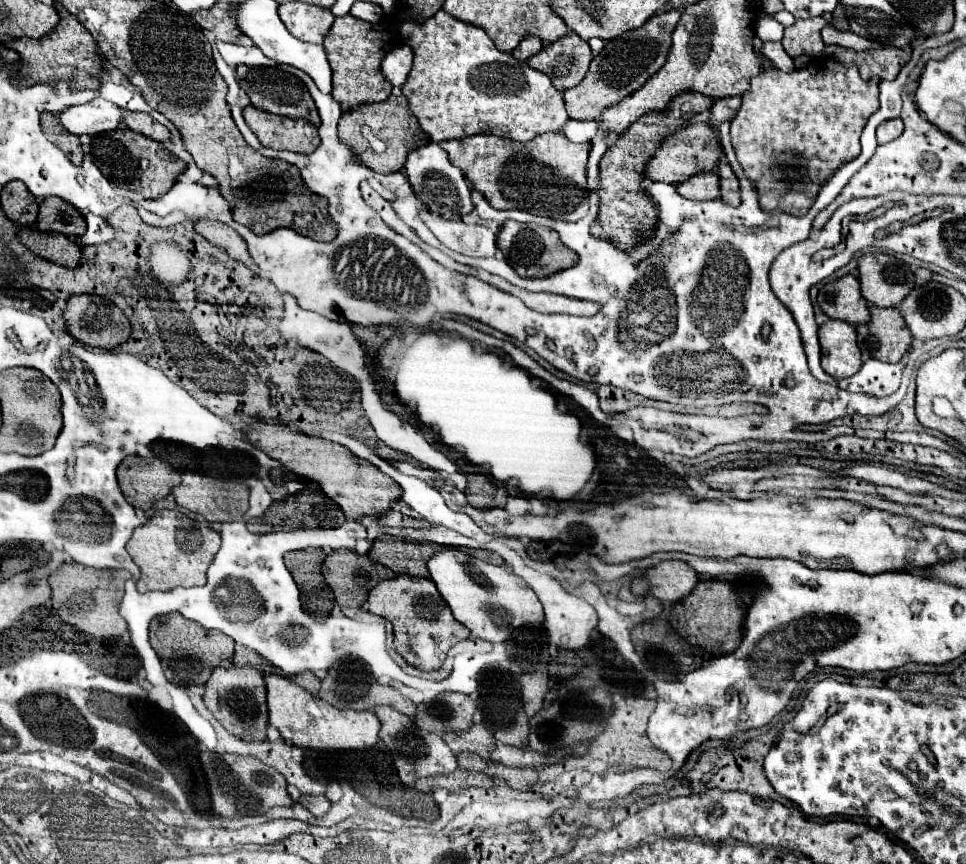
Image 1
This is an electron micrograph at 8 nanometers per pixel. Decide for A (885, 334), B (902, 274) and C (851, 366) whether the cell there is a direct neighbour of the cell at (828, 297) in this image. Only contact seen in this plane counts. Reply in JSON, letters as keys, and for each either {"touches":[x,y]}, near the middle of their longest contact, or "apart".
{"A":{"touches":[868,320]},"B":{"touches":[861,291]},"C":{"touches":[843,321]}}

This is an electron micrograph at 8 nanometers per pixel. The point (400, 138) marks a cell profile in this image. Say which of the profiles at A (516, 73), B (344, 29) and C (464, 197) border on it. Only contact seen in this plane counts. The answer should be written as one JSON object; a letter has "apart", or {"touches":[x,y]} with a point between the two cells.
{"A":{"touches":[416,117]},"B":{"touches":[367,103]},"C":{"touches":[412,150]}}

